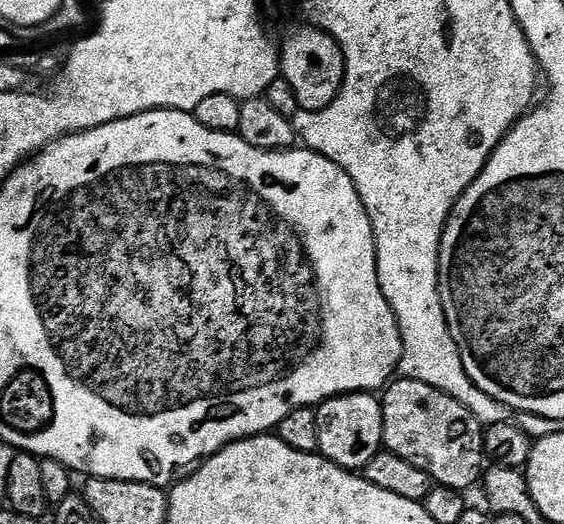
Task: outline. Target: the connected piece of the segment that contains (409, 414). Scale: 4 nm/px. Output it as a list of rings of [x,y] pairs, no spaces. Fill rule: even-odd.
[[[408,377],[392,380],[386,386],[381,400],[383,403],[383,444],[388,450],[401,455],[401,459],[413,463],[413,467],[421,467],[421,471],[428,473],[435,485],[467,491],[470,485],[480,484],[485,472],[485,464],[483,465],[485,429],[462,403],[437,387],[429,387],[429,383],[421,383],[417,379]]]

